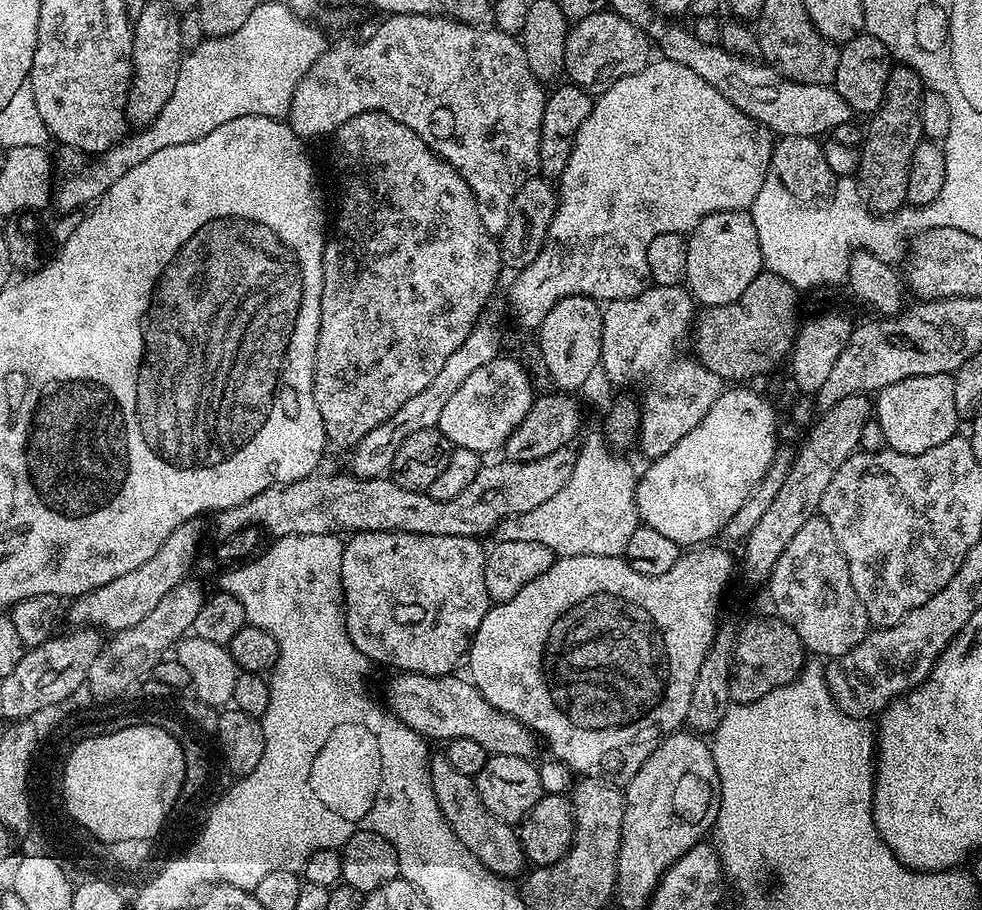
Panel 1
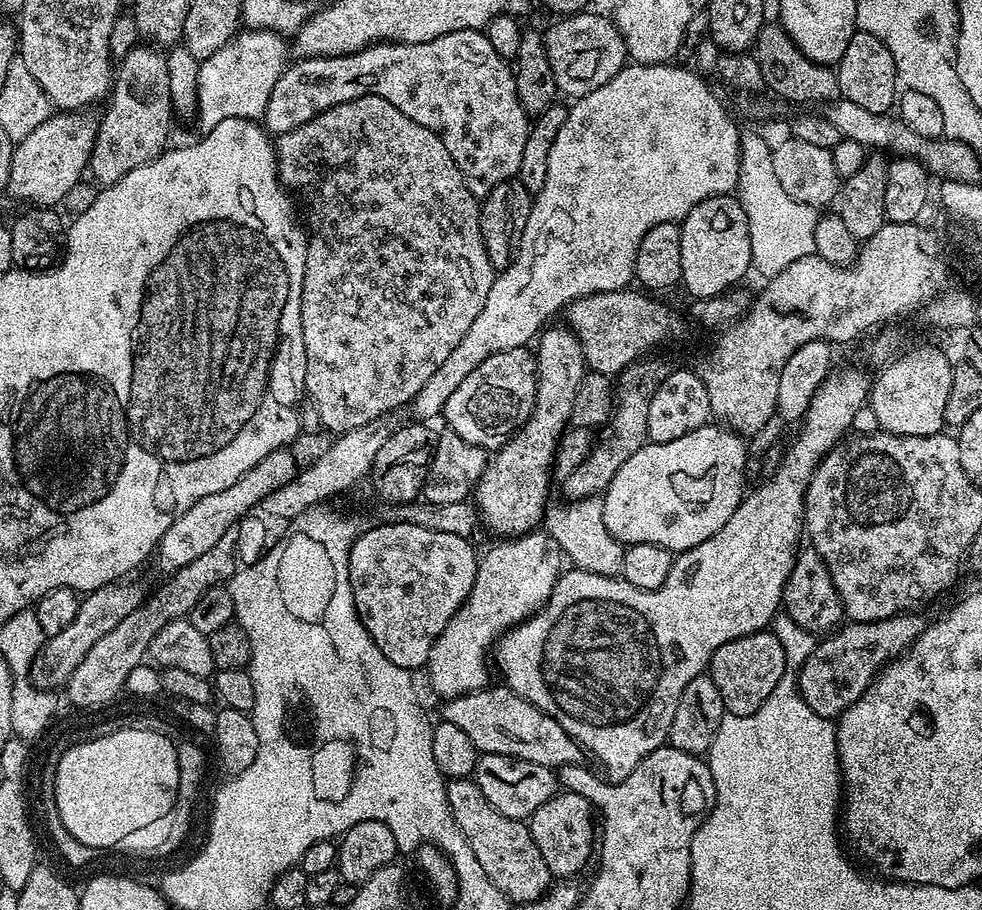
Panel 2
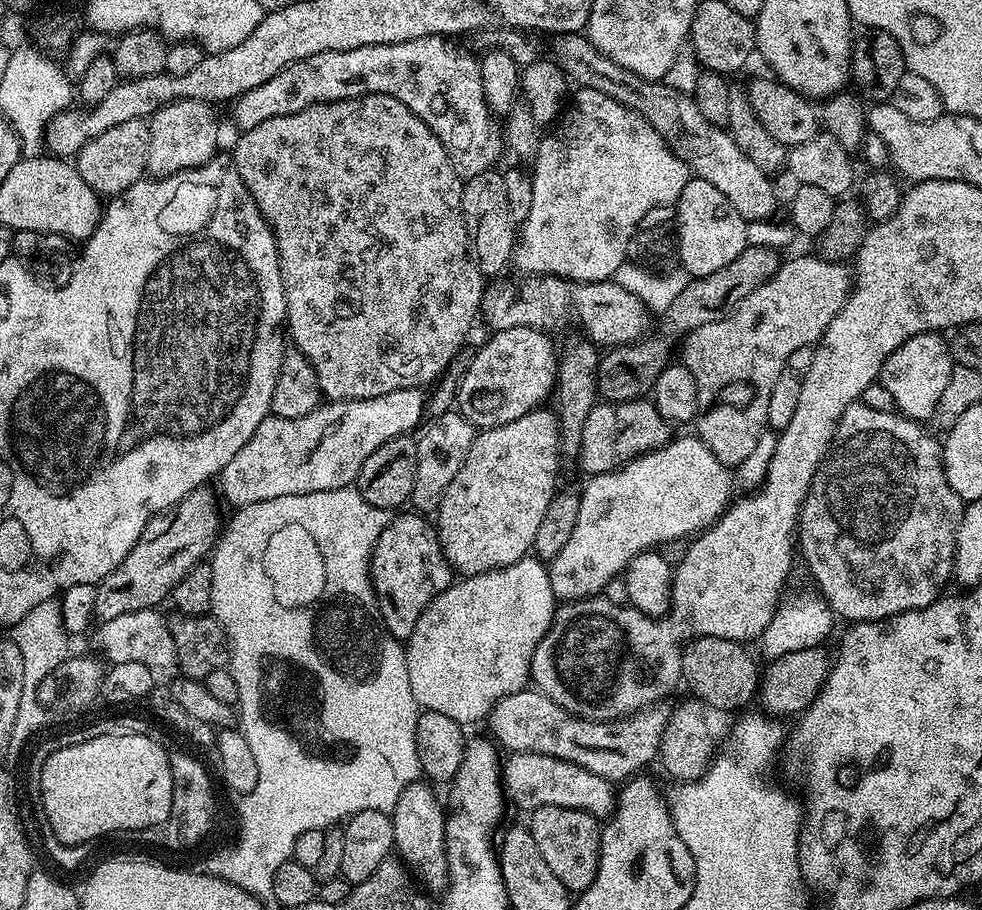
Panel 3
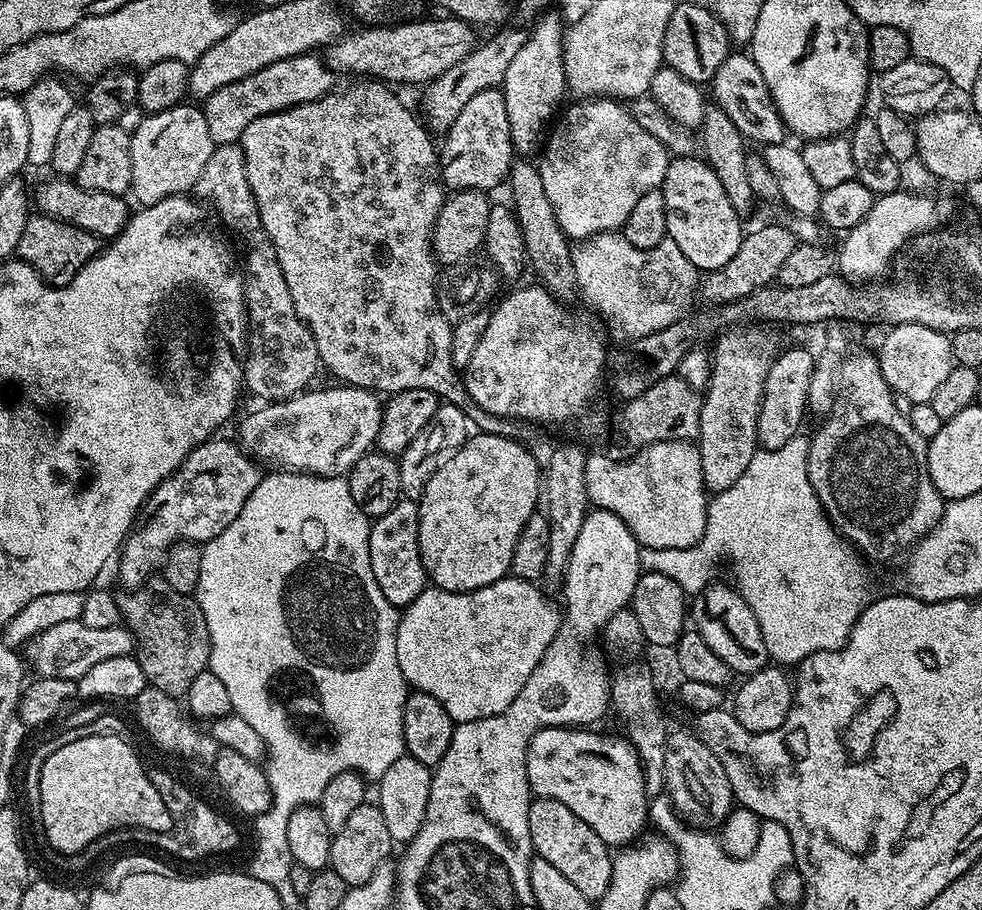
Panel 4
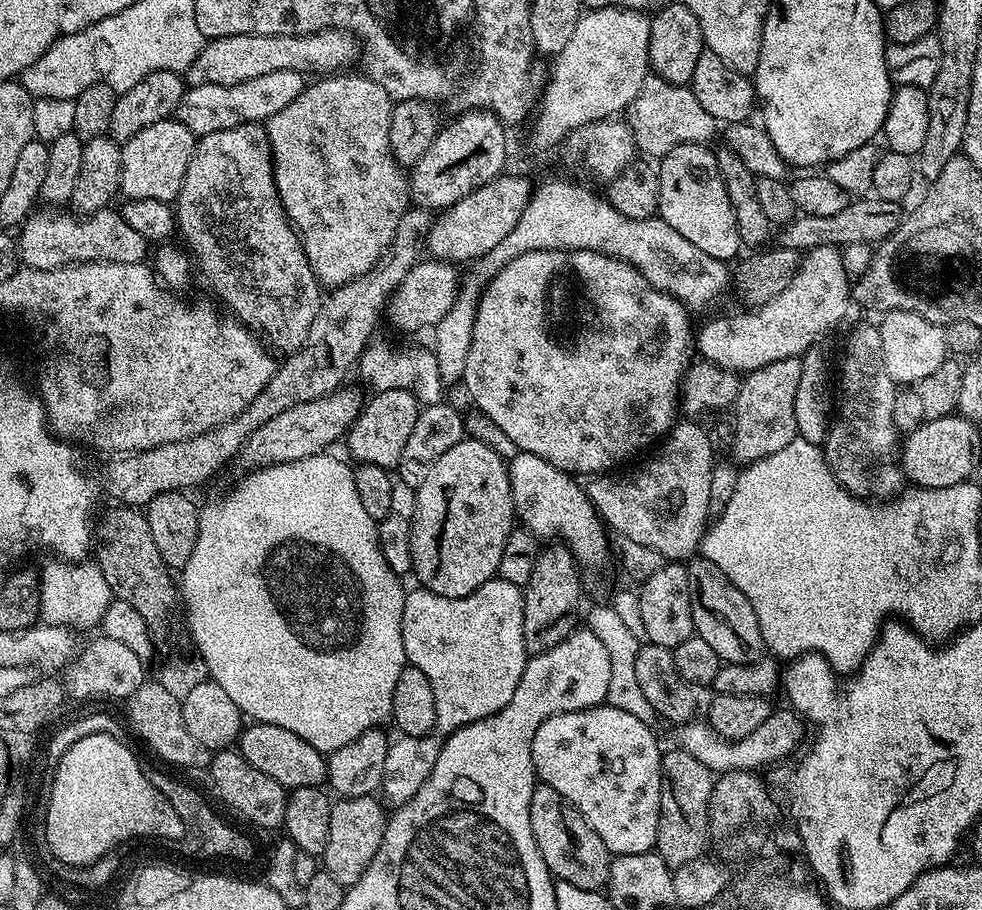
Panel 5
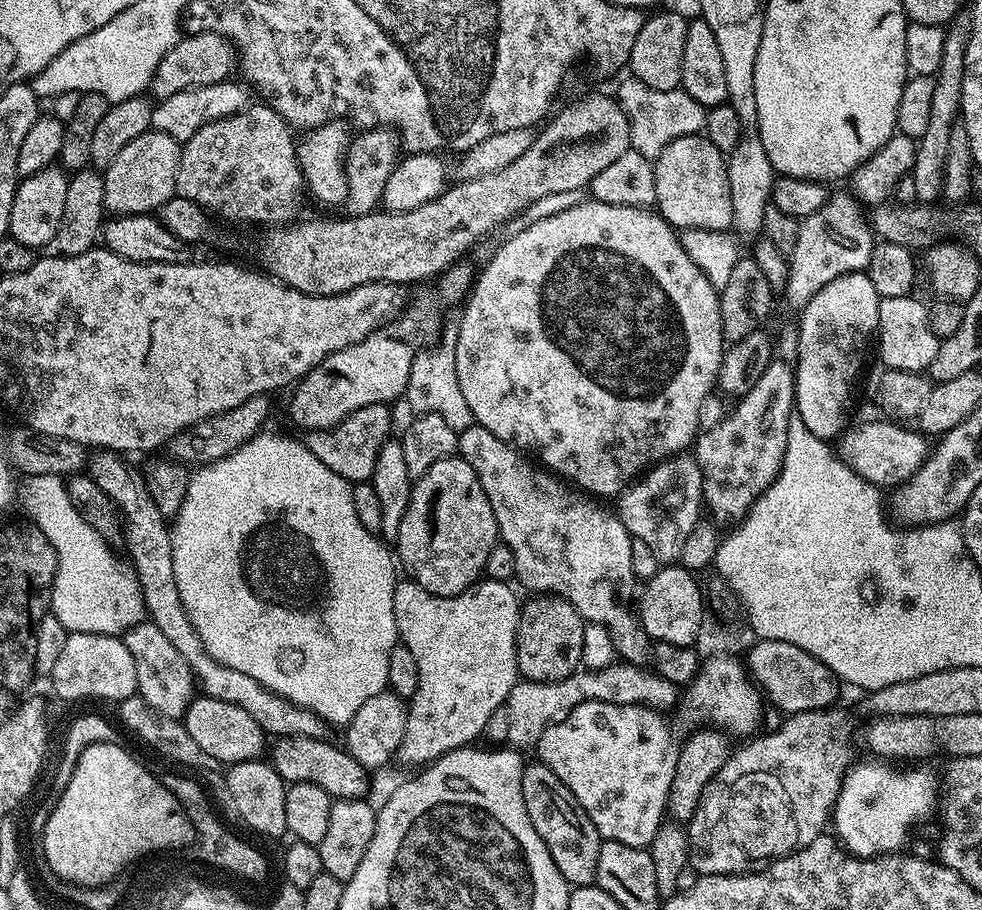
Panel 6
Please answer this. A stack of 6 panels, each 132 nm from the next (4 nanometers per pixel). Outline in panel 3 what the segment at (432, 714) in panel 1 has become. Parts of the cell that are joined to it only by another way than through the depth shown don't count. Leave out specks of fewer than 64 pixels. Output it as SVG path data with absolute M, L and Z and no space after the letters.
M525 690L499 700L488 715L486 727L487 735L501 749L508 748L509 753L529 752L562 758L590 770L590 774L598 774L598 778L624 782L643 773L647 769L644 767L659 757L669 715L667 707L653 706L642 712L633 712L622 720L587 720L570 714L539 690Z

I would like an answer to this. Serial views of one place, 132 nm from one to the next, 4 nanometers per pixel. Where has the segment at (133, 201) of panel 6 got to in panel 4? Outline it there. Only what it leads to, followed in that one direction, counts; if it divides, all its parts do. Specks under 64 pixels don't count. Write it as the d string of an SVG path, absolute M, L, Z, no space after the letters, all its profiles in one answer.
M191 103L176 104L170 110L153 112L145 115L144 121L131 133L130 166L132 167L131 195L136 195L137 205L157 204L171 196L188 194L193 191L206 162L210 162L210 154L218 147L210 138L210 130L206 126L206 118L199 107L191 108Z

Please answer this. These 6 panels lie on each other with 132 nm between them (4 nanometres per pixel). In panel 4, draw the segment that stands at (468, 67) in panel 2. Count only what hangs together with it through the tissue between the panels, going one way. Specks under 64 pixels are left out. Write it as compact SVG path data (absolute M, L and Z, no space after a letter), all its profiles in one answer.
M316 54L291 56L282 62L274 62L258 74L250 74L250 78L242 78L238 82L230 82L230 86L222 86L222 90L214 90L202 101L202 111L206 118L206 126L210 130L210 138L216 145L235 144L239 141L242 130L254 122L254 118L262 118L266 114L281 112L306 102L314 102L318 98L333 91L334 73L323 59Z

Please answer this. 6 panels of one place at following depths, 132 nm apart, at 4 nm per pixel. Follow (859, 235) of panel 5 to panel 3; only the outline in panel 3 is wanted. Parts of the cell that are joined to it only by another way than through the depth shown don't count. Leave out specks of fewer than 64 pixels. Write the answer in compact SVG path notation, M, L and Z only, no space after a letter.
M746 247L738 258L734 258L734 262L722 266L722 270L689 279L682 294L678 294L678 298L664 308L659 317L660 333L657 336L652 334L637 343L619 344L617 348L607 349L600 357L596 375L599 399L610 404L645 399L651 393L654 382L658 382L660 371L668 367L673 359L674 349L681 338L698 330L698 326L706 326L706 322L718 322L729 316L748 295L754 294L758 286L766 283L779 270L782 260L776 257L777 249L767 247Z

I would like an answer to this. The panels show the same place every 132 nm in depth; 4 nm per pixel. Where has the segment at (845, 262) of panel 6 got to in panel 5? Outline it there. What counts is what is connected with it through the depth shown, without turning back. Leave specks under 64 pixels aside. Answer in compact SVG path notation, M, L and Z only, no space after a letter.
M826 244L811 248L803 253L800 269L794 278L790 278L790 286L778 294L778 298L770 298L770 302L753 307L748 312L736 312L733 316L716 316L704 329L698 332L698 352L709 364L716 364L737 374L747 374L762 366L770 366L770 362L782 362L782 358L803 357L813 347L815 340L820 340L831 328L836 328L844 320L848 312L848 292L850 296L850 274L843 265L843 254L835 244Z

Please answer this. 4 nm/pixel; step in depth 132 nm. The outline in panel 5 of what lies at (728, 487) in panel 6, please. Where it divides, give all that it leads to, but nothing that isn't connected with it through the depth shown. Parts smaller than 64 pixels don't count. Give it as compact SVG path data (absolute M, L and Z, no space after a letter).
M799 356L782 358L782 362L770 362L770 366L762 366L743 377L734 403L736 433L732 436L732 452L741 465L764 460L797 439L794 397L798 394L798 382L802 382L803 365L804 361Z

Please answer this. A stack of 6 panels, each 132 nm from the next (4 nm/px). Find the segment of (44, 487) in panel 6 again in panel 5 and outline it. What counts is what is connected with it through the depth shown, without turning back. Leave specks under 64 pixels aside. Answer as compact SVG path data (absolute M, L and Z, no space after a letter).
M55 562L40 577L40 615L45 624L57 624L63 628L81 630L96 628L106 614L106 606L113 600L113 594L99 563Z

